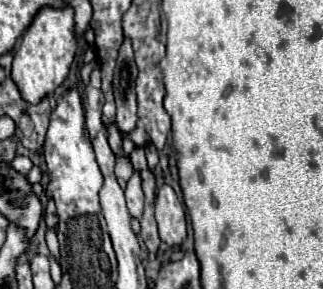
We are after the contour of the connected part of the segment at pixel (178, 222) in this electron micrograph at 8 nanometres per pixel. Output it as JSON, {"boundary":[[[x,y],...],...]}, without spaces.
{"boundary":[[[163,185],[157,191],[155,199],[155,221],[159,225],[159,237],[169,247],[179,247],[187,237],[187,221],[181,201],[169,185]]]}

